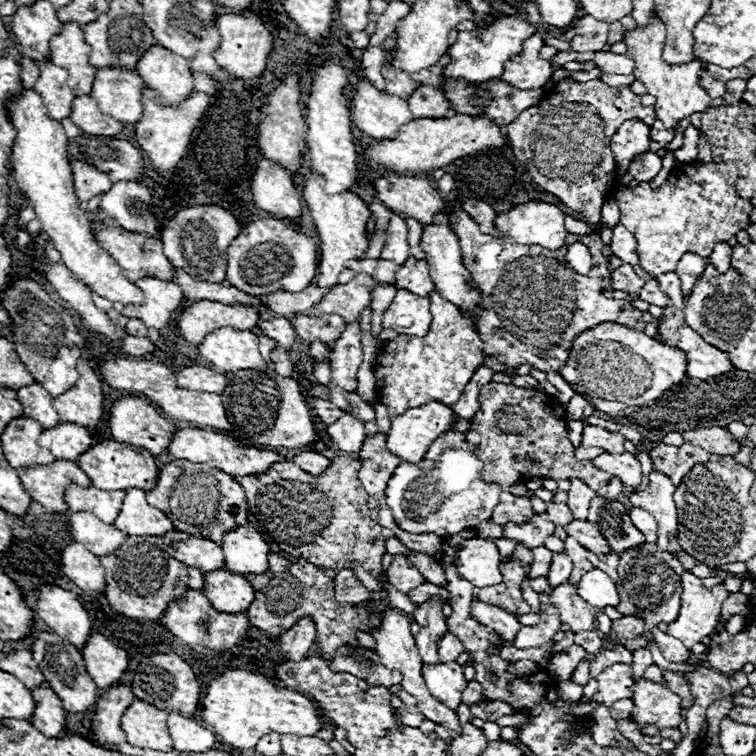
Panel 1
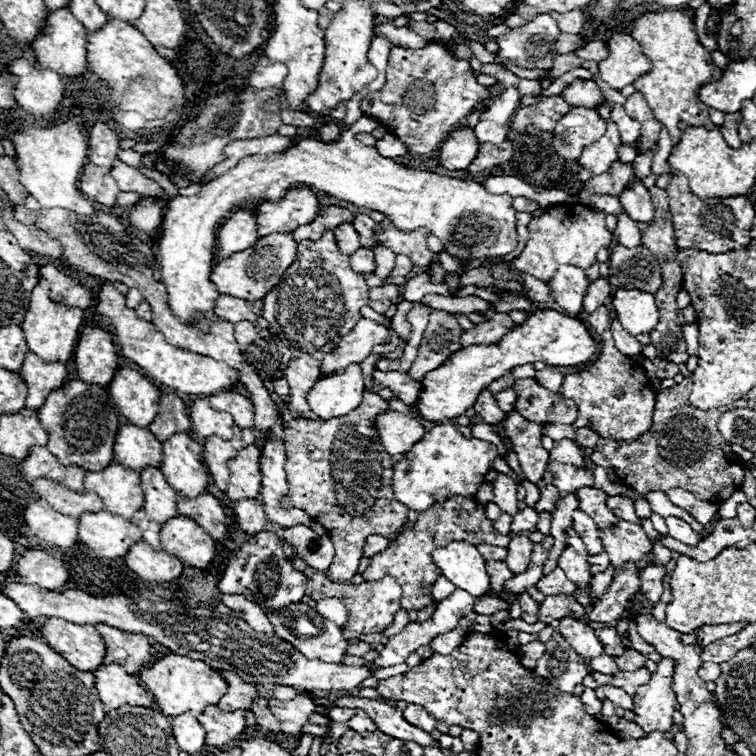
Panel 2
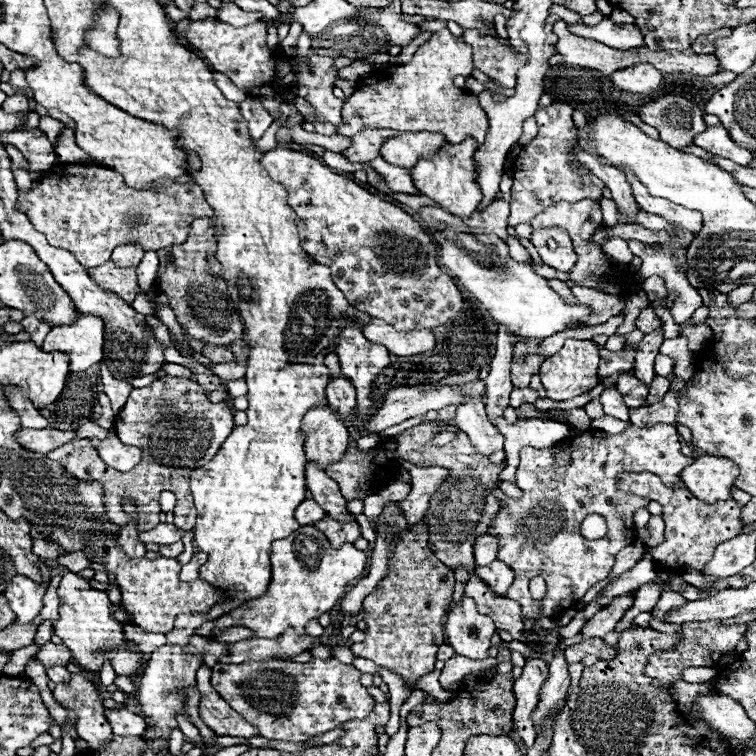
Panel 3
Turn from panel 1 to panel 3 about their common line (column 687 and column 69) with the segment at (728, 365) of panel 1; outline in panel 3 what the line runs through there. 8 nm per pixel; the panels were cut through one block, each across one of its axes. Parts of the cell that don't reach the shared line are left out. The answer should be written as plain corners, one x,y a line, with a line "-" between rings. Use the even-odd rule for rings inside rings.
80,314
68,326
54,326
44,338
46,352
60,350
70,356
70,372
84,372
104,360
104,320
94,314

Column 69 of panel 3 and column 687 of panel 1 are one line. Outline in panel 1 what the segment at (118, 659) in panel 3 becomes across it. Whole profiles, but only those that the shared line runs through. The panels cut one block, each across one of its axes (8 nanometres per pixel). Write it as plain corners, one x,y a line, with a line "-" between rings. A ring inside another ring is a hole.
694,574
682,576
682,608
678,622
668,624
668,634
678,638
686,648
692,648
704,636
712,634
722,602
730,596
724,584
704,588

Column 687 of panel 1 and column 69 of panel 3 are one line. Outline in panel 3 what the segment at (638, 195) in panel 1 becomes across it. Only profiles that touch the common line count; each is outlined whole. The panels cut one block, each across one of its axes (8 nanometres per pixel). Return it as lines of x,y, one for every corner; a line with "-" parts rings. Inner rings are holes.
60,162
46,176
32,184
30,192
18,192
18,208
30,218
34,228
46,234
54,248
68,250
86,266
100,266
110,260
116,246
138,242
144,250
162,250
186,242
188,228
196,218
210,218
214,210
204,200
200,186
194,182
176,184
160,180
156,190
136,190
126,186
124,178
96,162

